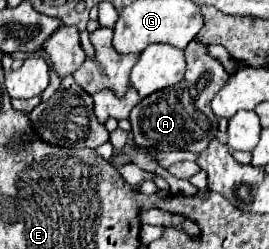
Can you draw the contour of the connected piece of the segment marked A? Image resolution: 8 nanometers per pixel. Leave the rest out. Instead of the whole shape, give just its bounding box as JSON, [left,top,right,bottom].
[130,40,228,152]

